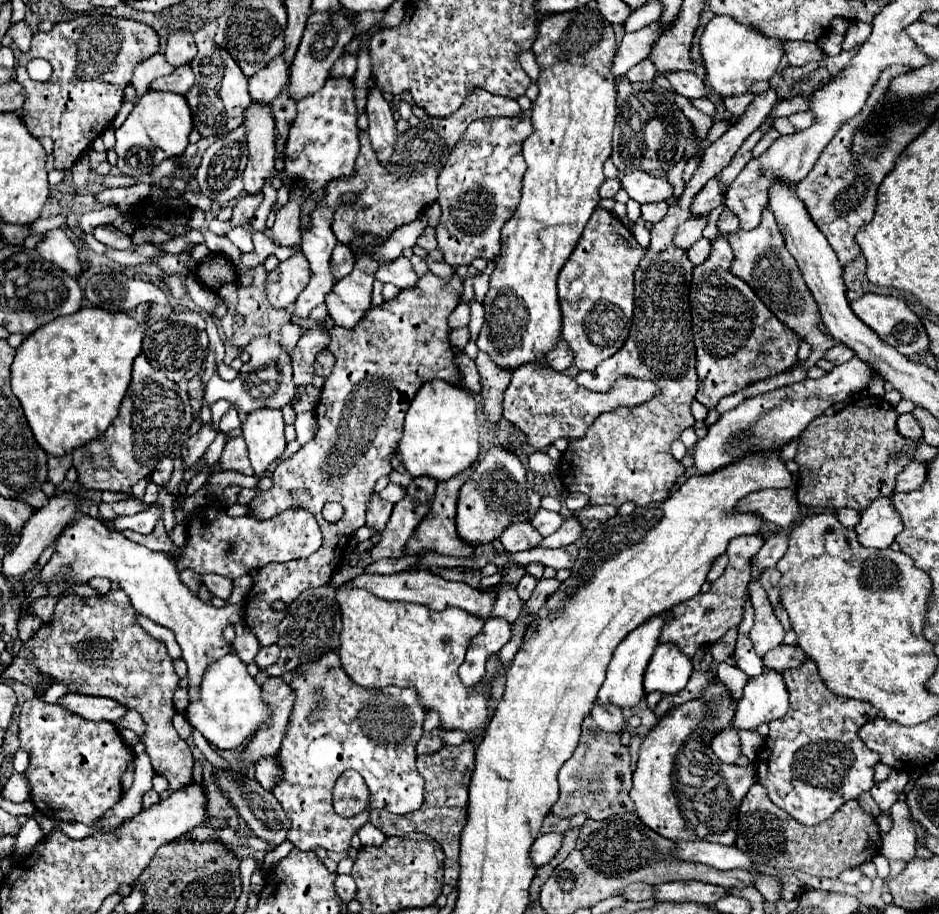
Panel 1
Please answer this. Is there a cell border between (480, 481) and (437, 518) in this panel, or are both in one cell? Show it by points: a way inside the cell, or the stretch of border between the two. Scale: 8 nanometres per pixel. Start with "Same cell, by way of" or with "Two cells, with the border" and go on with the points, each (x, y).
Two cells, with the border (475, 548), (461, 540), (457, 532), (455, 518), (460, 489), (463, 488), (466, 481), (469, 481), (477, 462)

